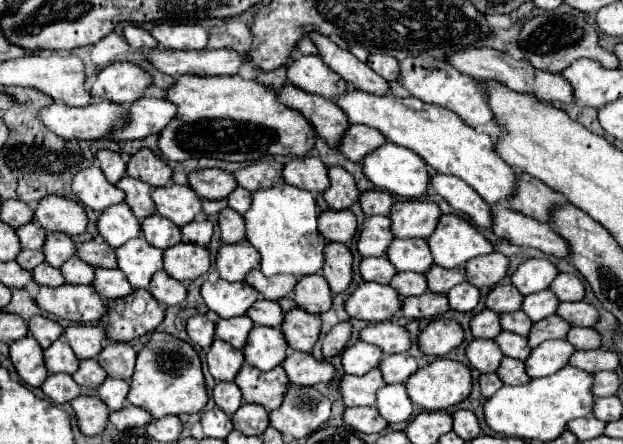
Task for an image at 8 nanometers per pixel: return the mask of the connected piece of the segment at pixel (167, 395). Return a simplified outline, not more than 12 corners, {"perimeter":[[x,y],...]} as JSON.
{"perimeter":[[154,332],[138,352],[128,402],[152,418],[200,412],[198,352]]}

